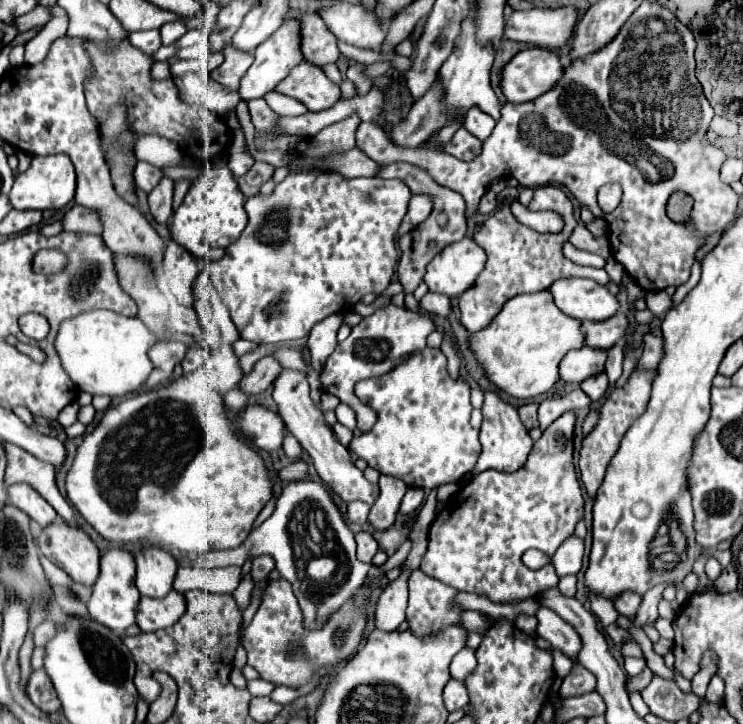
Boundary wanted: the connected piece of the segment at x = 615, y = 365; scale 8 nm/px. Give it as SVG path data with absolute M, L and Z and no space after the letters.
M621 346L609 348L607 350L607 370L605 370L605 374L609 376L611 386L615 386L615 382L619 380L621 370L623 370L623 350L621 350Z

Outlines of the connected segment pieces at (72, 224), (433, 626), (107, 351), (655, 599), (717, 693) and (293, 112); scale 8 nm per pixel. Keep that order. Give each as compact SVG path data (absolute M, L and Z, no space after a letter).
M77 204L63 216L63 230L75 234L99 234L99 224L95 224L95 216L91 212L83 212Z
M415 570L409 578L409 606L407 606L409 630L415 636L429 636L429 634L439 634L439 628L462 626L463 608L455 602L457 594L459 594L457 588L443 584L441 580L435 580L431 576L425 576L421 570Z
M89 310L61 324L55 348L59 350L63 368L79 390L125 396L137 392L149 378L153 364L147 352L157 342L161 340L139 318L127 318L111 310Z
M661 584L661 586L655 586L651 588L645 596L643 596L643 626L645 624L651 624L655 622L659 616L657 616L657 604L661 600L661 592L667 588L667 584Z
M719 676L711 678L705 698L711 700L711 702L721 702L721 698L723 698L723 680Z
M269 92L265 96L265 100L269 100L269 106L277 110L277 104L275 100L279 100L279 114L281 116L299 116L299 114L305 114L307 108L299 102L299 100L293 100L289 96L283 96L283 94L277 94L277 92Z

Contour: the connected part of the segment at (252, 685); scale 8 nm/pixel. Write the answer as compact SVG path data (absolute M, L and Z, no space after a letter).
M261 678L247 682L247 690L251 692L251 696L269 696L273 692L273 688L275 688L273 684L269 684L269 682L261 680Z

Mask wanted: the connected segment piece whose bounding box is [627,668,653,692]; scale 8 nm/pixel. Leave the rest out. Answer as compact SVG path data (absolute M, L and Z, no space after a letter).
M645 668L639 676L633 676L629 682L627 682L627 692L641 692L649 682L651 682L651 676L653 676L653 672L649 670L649 668Z

